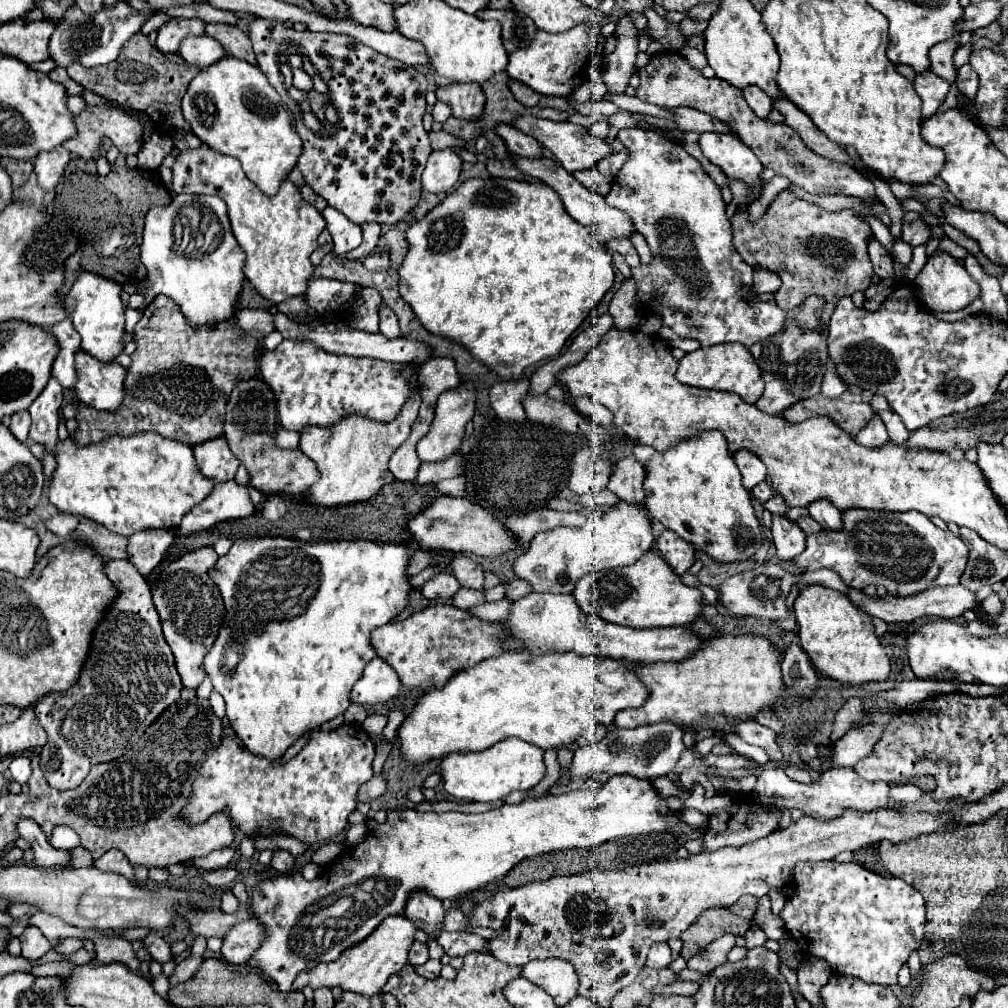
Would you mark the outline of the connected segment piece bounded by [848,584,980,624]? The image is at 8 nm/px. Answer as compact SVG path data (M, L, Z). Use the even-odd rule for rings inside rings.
M962 584L958 586L934 586L926 592L920 592L920 594L914 594L914 596L906 596L906 598L900 598L900 596L864 596L860 590L850 590L848 592L850 600L854 604L858 604L862 610L866 610L868 614L872 614L874 618L882 618L886 620L888 624L894 624L894 622L912 622L912 620L918 620L922 616L938 616L938 618L946 618L946 620L952 620L952 618L960 618L966 610L980 610L980 602L976 600L974 592L966 590Z

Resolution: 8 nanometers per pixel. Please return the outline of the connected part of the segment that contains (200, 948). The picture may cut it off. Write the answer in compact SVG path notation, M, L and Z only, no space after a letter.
M198 936L190 948L190 956L186 956L182 962L178 962L174 974L170 976L170 986L186 982L190 976L194 976L204 962L204 952L206 952L206 938Z

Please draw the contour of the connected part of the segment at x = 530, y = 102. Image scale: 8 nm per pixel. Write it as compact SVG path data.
M510 80L508 86L510 86L514 98L516 98L520 104L524 104L524 106L538 106L538 104L544 104L544 98L542 98L538 92L530 90L528 86L524 86L524 84L520 84L520 82L514 82L514 80Z

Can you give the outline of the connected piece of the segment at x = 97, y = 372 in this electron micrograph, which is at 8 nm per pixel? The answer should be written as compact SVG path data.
M76 352L76 394L78 400L96 410L118 410L126 370L114 362L102 362L86 352Z

